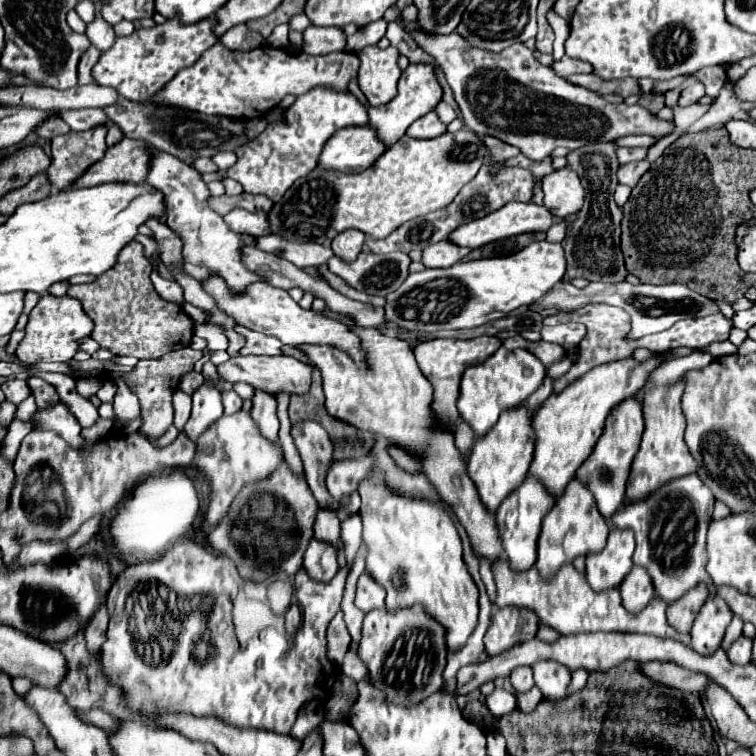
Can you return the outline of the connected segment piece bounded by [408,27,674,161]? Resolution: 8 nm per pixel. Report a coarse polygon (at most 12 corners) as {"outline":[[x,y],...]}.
{"outline":[[408,33],[444,71],[468,129],[532,161],[672,121],[606,103],[522,43]]}

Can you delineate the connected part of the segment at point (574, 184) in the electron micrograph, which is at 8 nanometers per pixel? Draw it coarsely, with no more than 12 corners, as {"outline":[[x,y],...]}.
{"outline":[[570,169],[540,179],[544,207],[558,219],[580,211],[584,189]]}

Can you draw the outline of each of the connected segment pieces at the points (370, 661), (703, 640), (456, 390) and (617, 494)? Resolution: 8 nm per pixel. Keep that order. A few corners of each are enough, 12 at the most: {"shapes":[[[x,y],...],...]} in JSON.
{"shapes":[[[420,605],[364,617],[358,657],[386,701],[442,689],[442,625]],[[720,597],[708,599],[694,625],[692,647],[714,653],[734,613]],[[430,339],[414,347],[434,387],[434,413],[460,419],[464,369],[486,361],[502,341]],[[618,403],[576,479],[606,521],[622,507],[644,419]]]}

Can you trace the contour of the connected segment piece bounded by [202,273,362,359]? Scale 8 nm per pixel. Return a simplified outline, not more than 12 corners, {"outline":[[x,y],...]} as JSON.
{"outline":[[218,273],[202,289],[218,309],[286,345],[334,345],[362,359],[346,325],[302,309],[264,281],[242,293]]}

